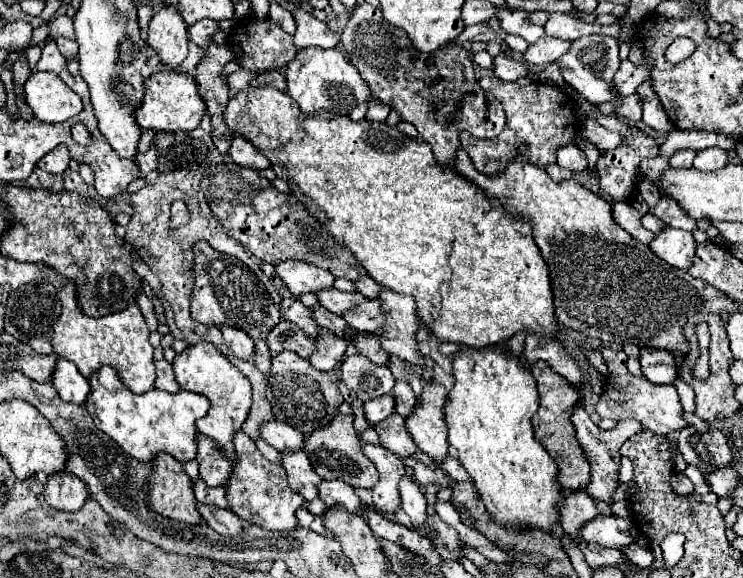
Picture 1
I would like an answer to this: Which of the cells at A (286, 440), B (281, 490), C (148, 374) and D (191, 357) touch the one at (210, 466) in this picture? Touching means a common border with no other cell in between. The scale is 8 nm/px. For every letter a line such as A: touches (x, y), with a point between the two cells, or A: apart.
A: apart
B: touches (229, 475)
C: apart
D: touches (216, 446)

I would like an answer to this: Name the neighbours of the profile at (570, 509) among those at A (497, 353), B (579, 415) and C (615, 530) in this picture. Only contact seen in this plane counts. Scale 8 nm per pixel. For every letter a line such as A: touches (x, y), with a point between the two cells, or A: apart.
A: touches (557, 508)
B: touches (589, 495)
C: touches (586, 523)

